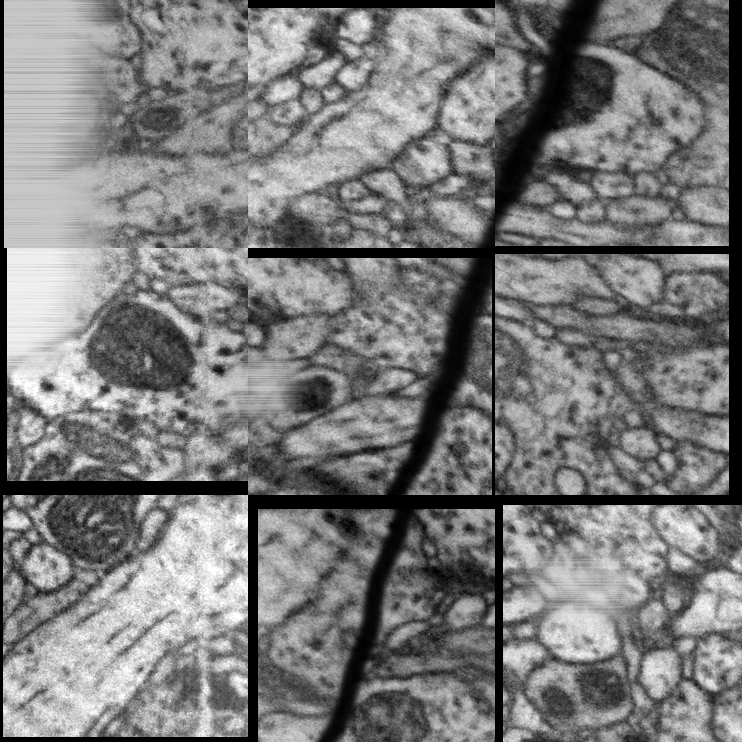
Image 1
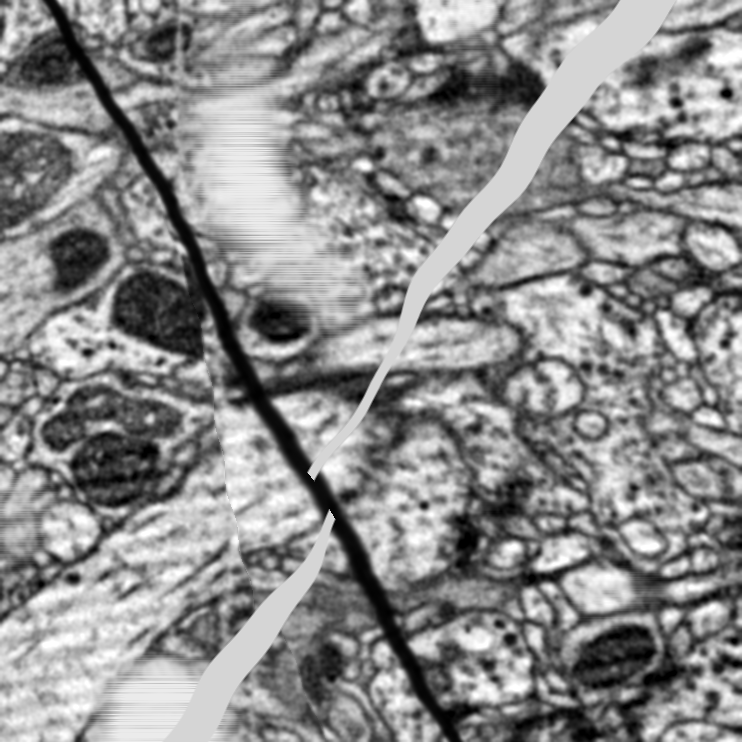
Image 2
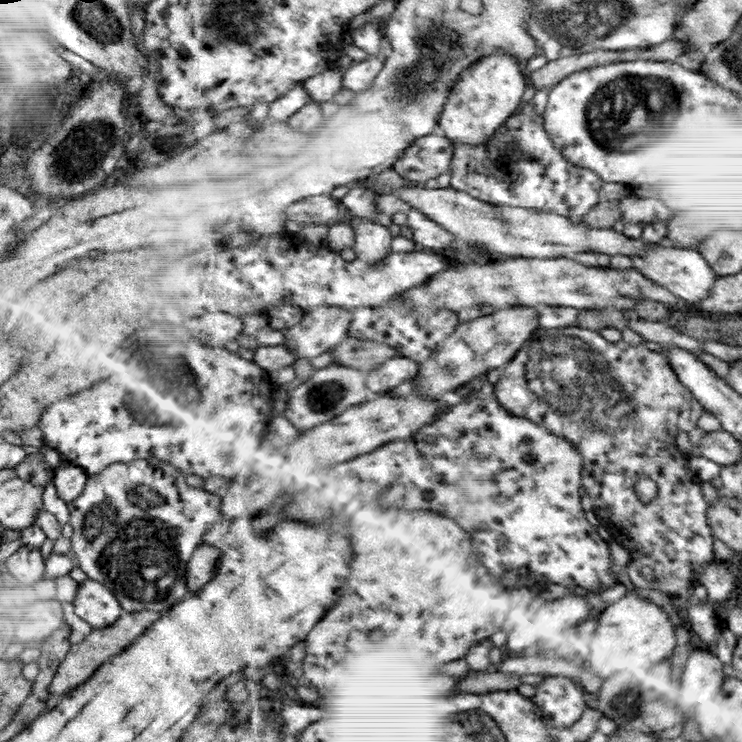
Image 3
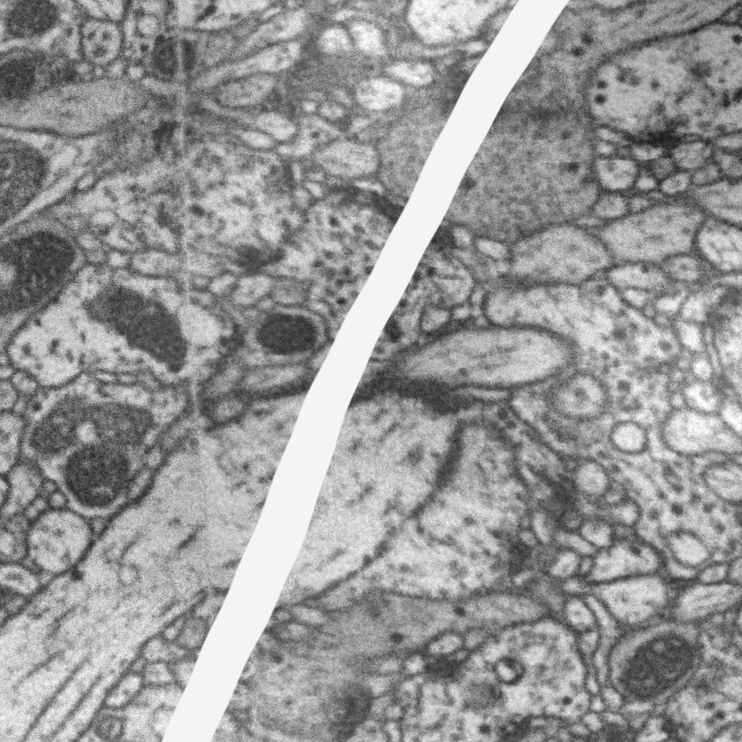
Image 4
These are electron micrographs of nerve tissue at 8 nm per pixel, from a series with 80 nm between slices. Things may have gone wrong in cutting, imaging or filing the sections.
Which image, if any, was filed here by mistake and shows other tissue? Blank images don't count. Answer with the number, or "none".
none

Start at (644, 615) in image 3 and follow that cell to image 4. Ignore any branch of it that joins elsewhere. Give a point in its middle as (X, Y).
(638, 600)

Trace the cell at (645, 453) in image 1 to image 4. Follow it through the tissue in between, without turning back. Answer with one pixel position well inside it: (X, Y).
(704, 396)

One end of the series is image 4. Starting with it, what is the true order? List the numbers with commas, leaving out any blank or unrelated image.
4, 2, 1, 3

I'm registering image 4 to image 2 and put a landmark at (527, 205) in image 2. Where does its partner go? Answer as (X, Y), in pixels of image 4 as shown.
(536, 214)

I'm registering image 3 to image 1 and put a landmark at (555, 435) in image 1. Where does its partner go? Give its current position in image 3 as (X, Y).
(630, 441)

